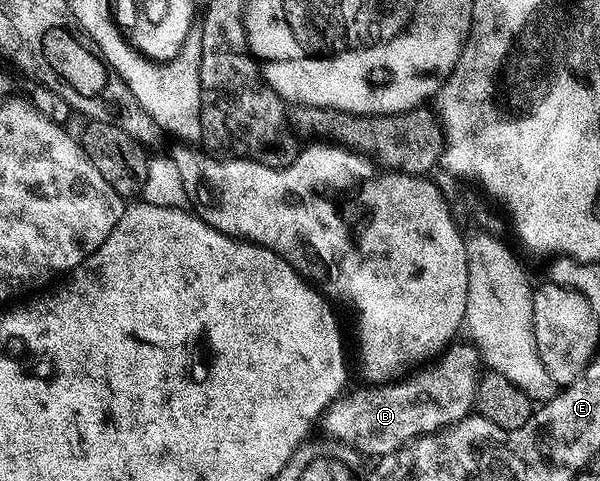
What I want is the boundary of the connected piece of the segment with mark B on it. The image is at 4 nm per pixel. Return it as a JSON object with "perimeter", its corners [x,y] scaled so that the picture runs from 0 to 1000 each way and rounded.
{"perimeter":[[[765,715],[747,717],[720,757],[727,757],[720,767],[705,767],[687,784],[682,780],[630,805],[605,805],[612,809],[567,825],[538,859],[535,894],[540,904],[598,942],[613,942],[623,954],[645,954],[695,909],[750,892],[763,875],[773,875],[792,848],[802,744],[790,715]]]}

